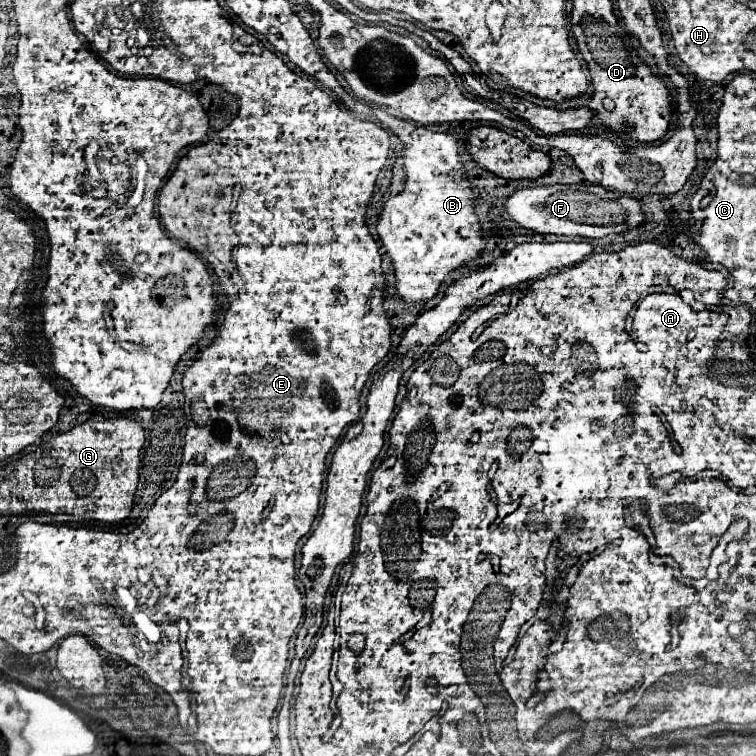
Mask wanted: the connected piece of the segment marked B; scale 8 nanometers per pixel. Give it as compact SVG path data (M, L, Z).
M393 121L391 127L397 129L397 137L405 143L403 157L405 157L407 183L405 183L405 189L397 197L385 203L383 215L379 217L379 223L377 223L377 233L395 265L397 295L405 299L407 303L417 303L417 301L433 299L439 293L439 287L447 281L451 271L481 257L485 253L485 239L483 239L481 223L475 215L477 197L471 191L471 183L465 175L463 159L459 157L459 141L453 135L437 133L423 125L415 125L413 121L401 121L401 125Z

